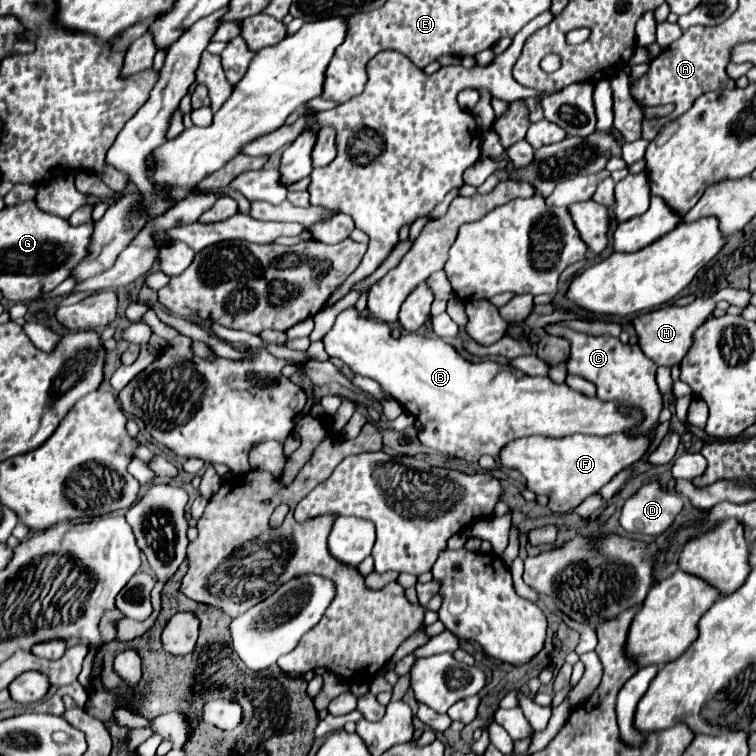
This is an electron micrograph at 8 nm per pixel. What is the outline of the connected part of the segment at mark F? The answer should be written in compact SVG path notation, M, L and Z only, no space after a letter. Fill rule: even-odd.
M530 436L512 440L500 450L500 460L508 468L516 468L528 484L528 490L546 494L550 498L550 510L558 514L572 512L586 496L598 492L610 482L622 468L638 462L648 450L648 438L630 436L566 436L566 438L544 438Z

